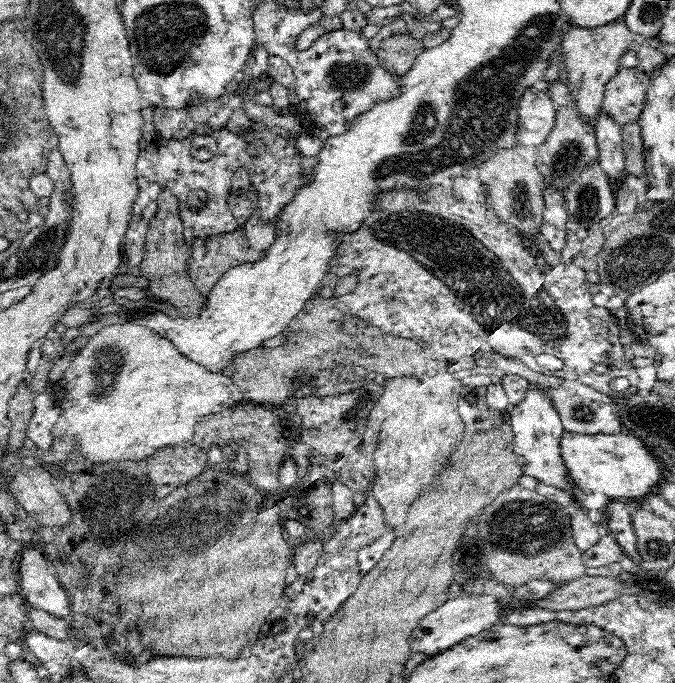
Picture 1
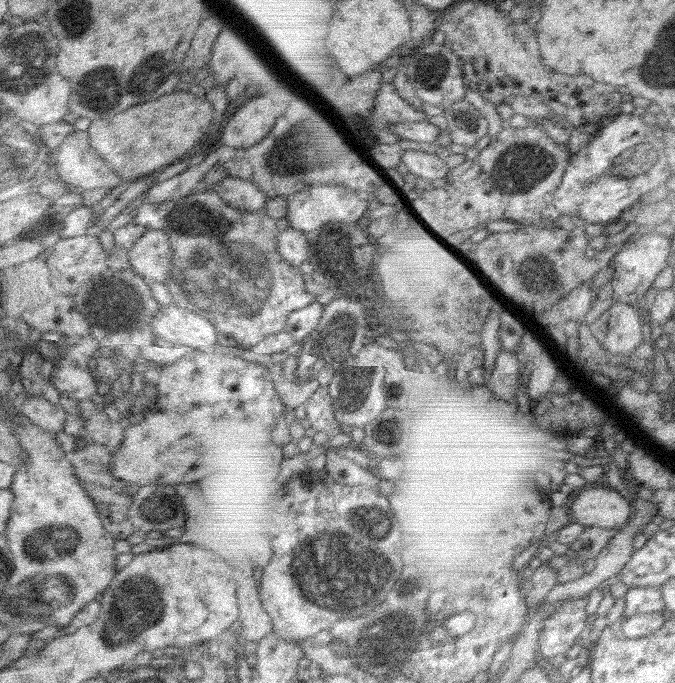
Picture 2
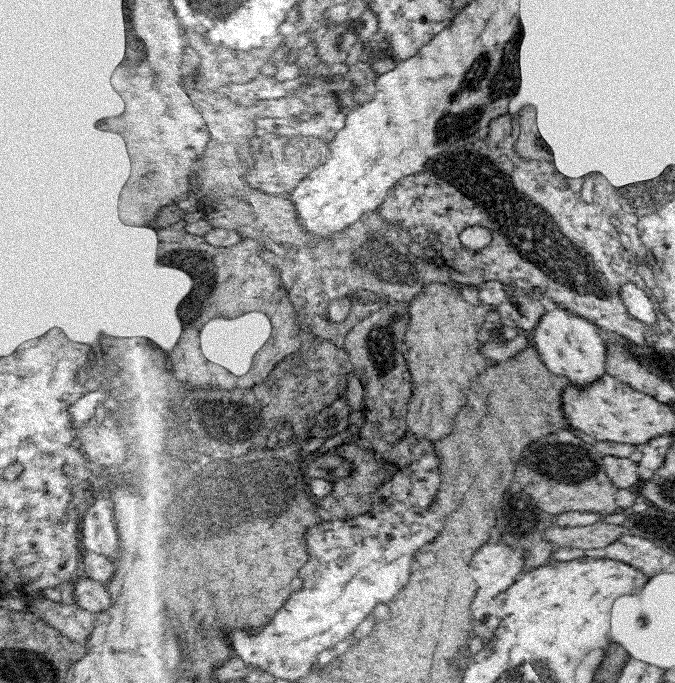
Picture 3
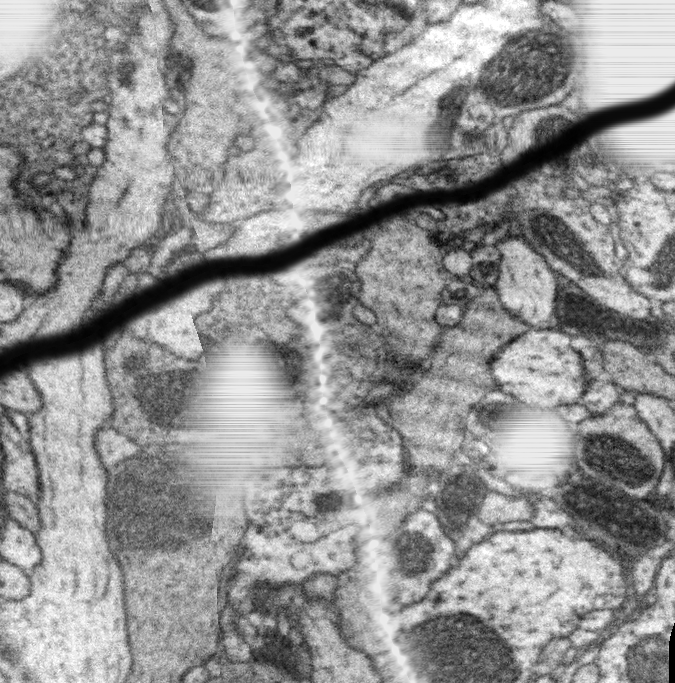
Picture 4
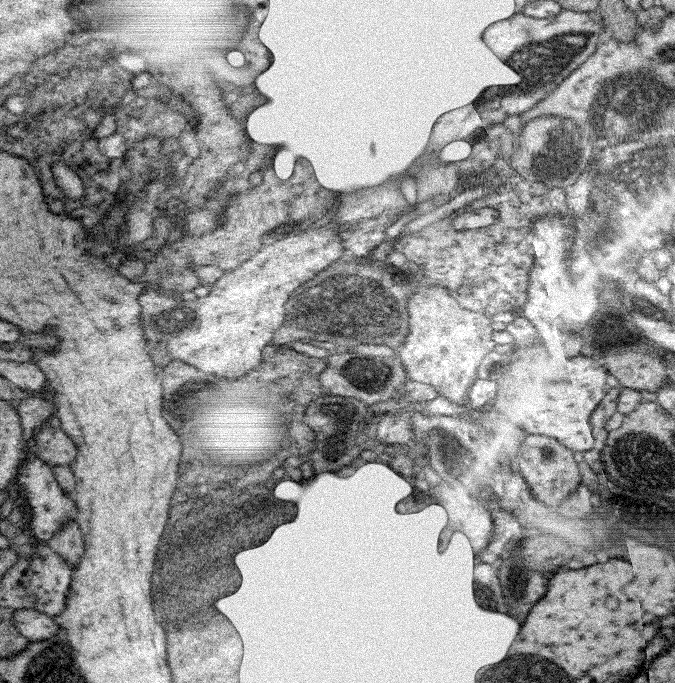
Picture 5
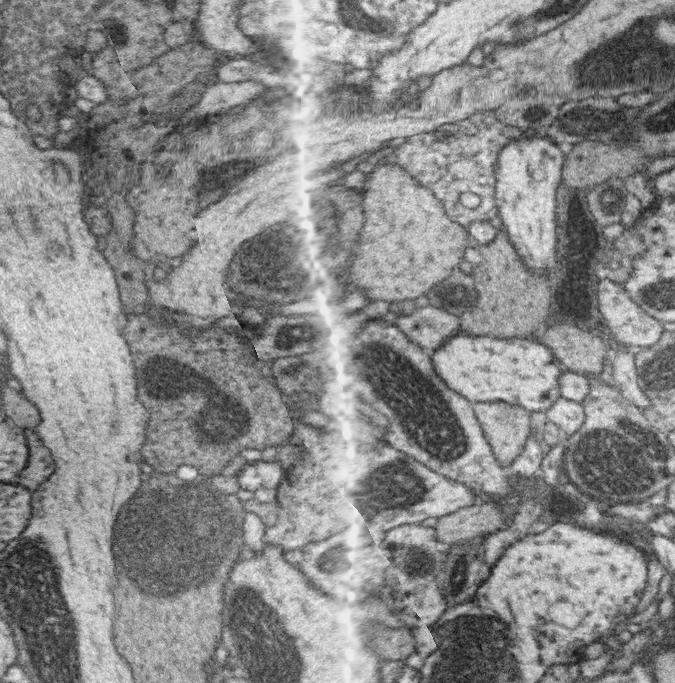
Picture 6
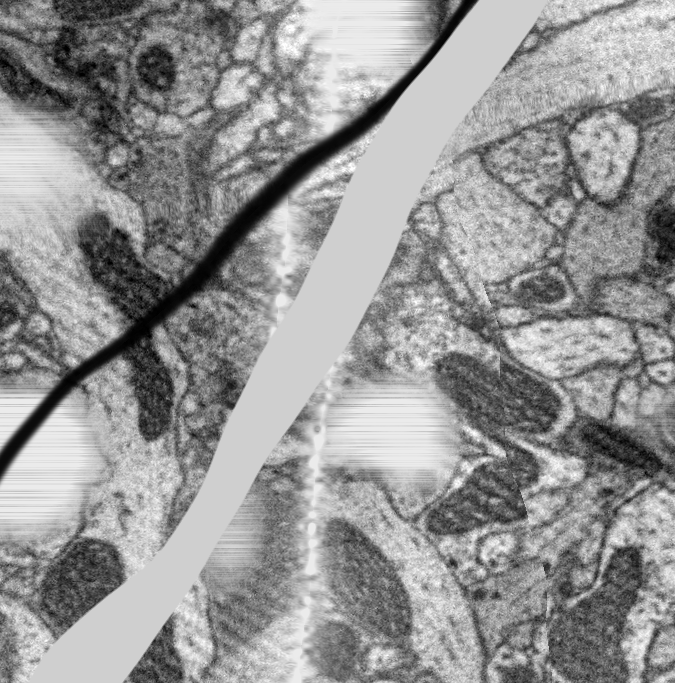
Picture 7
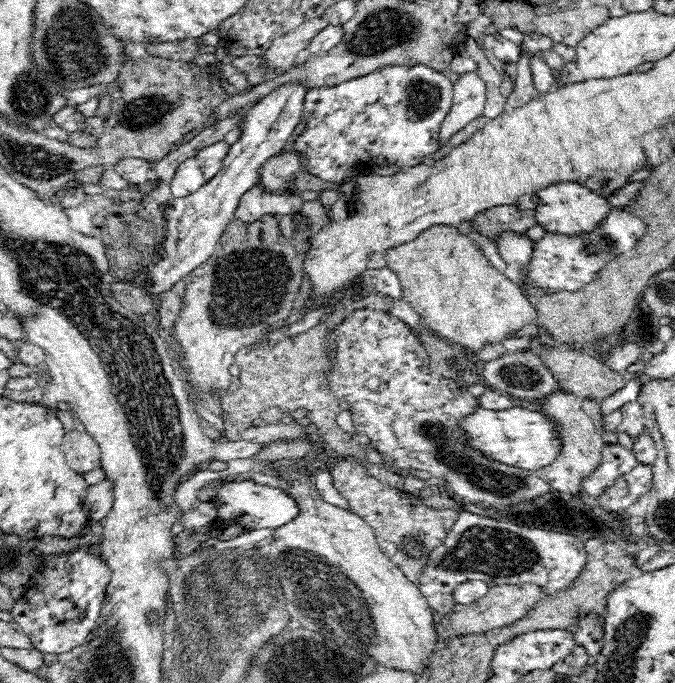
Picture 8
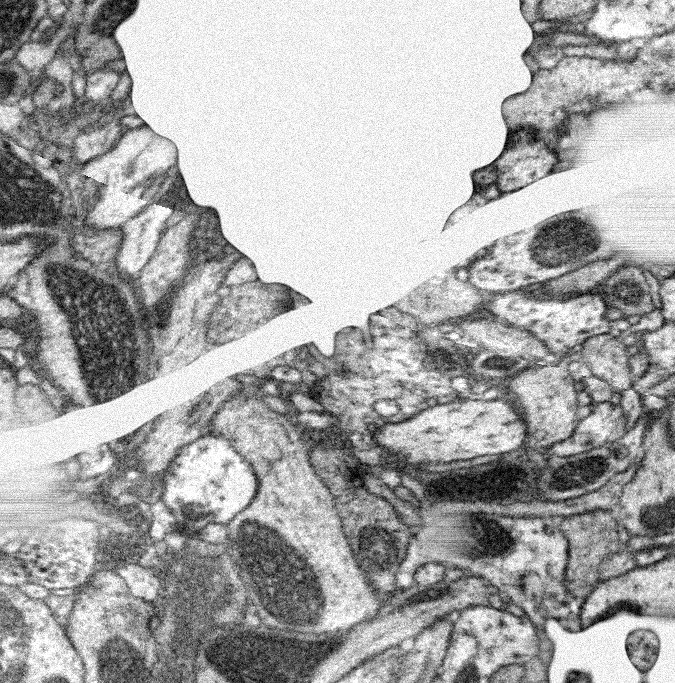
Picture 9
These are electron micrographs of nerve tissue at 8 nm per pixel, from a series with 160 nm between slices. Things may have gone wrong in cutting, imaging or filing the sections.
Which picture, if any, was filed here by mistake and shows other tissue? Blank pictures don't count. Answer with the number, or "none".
2

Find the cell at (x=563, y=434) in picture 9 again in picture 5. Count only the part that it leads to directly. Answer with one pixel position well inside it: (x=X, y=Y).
(x=551, y=472)

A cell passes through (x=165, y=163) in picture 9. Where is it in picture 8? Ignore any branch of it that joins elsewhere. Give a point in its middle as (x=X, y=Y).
(x=278, y=173)

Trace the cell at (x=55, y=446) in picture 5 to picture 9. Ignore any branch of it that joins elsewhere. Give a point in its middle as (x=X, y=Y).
(x=33, y=405)

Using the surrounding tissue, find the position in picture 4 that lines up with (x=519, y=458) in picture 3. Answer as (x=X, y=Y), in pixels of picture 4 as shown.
(x=469, y=421)

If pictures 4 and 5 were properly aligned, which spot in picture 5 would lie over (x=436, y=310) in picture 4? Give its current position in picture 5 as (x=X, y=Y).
(x=480, y=383)

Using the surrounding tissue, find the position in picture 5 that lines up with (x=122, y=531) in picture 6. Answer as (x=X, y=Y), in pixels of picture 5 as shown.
(x=155, y=588)

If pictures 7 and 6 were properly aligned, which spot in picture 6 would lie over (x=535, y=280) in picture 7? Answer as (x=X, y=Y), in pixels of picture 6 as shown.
(x=446, y=284)

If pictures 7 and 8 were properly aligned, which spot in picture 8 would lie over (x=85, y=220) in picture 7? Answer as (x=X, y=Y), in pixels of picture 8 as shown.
(x=67, y=263)

